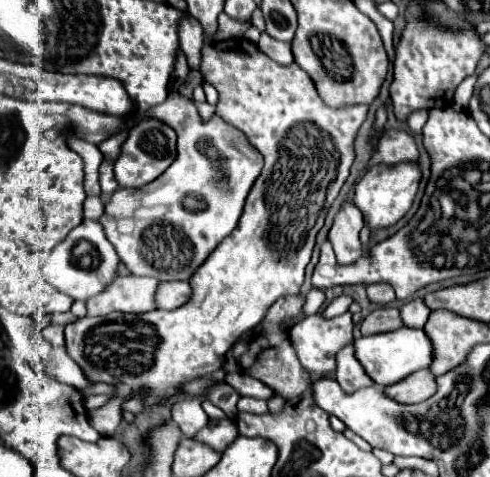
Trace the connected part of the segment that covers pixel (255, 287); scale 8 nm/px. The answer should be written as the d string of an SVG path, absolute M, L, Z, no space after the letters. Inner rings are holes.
M229 39L203 45L199 71L203 73L203 79L219 93L217 115L241 129L249 137L249 143L265 157L265 167L245 201L239 225L217 245L217 251L213 251L213 255L209 255L209 259L189 279L193 295L183 307L175 311L155 309L145 315L125 315L115 311L97 319L81 317L65 325L65 347L79 363L87 379L93 383L115 383L119 395L133 395L135 391L143 389L145 393L141 399L147 405L175 395L177 387L185 381L221 369L221 359L225 359L225 353L233 347L233 343L245 331L255 329L267 309L281 295L295 295L301 289L305 267L315 245L315 235L323 227L327 209L349 175L355 157L353 139L369 109L367 105L343 109L329 107L317 95L313 79L301 67L297 67L297 63L281 67L247 39ZM271 217L277 217L277 235L273 233Z

